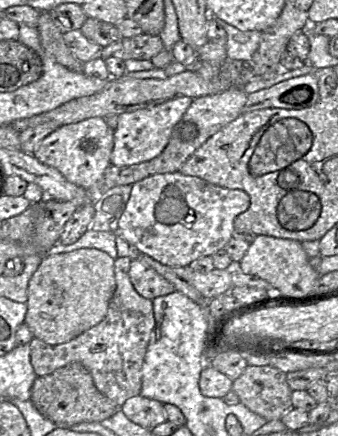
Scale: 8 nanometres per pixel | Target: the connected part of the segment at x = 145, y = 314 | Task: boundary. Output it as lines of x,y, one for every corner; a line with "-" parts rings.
130,257
114,260
116,288
107,315
99,324
60,345
49,345
32,338
30,361
37,377
51,374
71,362
79,362
89,370
96,388
118,408
127,399
140,395
142,365
155,320
152,301
139,295
131,283
130,263

